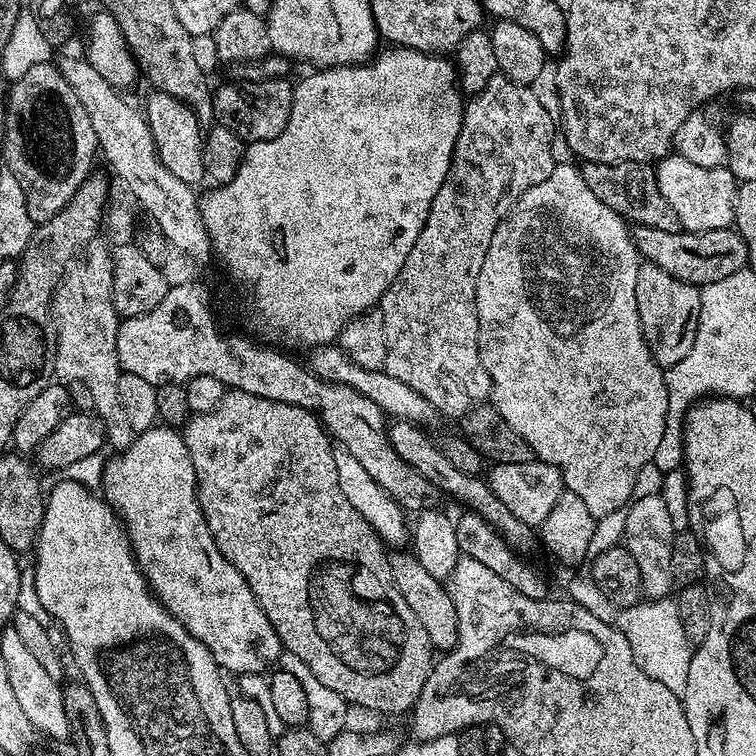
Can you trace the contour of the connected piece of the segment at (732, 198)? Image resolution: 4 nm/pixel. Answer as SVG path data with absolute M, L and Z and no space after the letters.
M669 154L660 165L655 165L654 171L662 198L668 203L671 215L680 219L679 227L683 231L718 230L729 227L735 221L738 181L727 166L707 168Z

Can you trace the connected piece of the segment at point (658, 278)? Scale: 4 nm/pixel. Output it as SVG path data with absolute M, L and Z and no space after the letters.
M641 263L636 283L638 314L644 331L644 341L656 363L667 369L681 362L694 346L698 330L701 289L687 284L662 270L656 264Z

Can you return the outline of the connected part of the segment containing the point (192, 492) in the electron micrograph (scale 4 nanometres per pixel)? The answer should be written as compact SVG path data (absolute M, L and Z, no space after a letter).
M153 426L139 433L135 440L128 448L123 449L118 456L104 468L104 489L103 495L106 497L109 504L116 509L123 527L128 533L128 541L132 544L132 553L136 556L136 561L140 564L140 569L144 572L144 577L148 579L152 586L153 592L160 598L160 603L168 609L172 615L179 618L192 636L201 640L206 647L212 652L216 663L220 665L225 673L236 672L235 674L247 674L250 672L263 673L265 670L271 669L279 656L282 656L282 645L280 638L276 633L270 618L266 616L259 602L256 601L256 596L250 590L250 586L246 582L243 574L235 568L222 554L222 550L218 550L218 546L214 542L214 538L210 532L210 526L206 522L203 510L200 509L200 499L196 493L196 471L192 465L192 459L188 453L188 448L184 444L183 435L175 427L169 426Z

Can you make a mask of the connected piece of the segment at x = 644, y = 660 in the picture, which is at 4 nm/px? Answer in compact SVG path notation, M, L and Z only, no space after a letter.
M591 578L572 580L568 584L567 595L575 604L581 604L594 618L602 618L615 628L630 642L630 650L634 650L634 658L654 682L662 682L666 690L683 694L686 690L686 678L690 678L690 662L694 645L688 639L686 630L682 630L682 618L678 614L675 599L665 598L651 602L637 602L621 606L612 600Z

